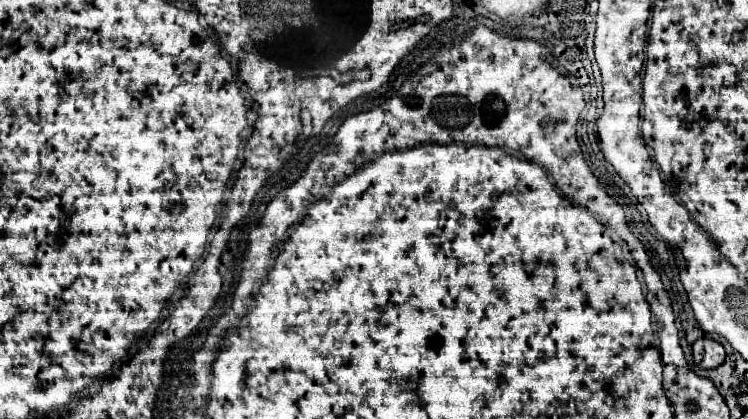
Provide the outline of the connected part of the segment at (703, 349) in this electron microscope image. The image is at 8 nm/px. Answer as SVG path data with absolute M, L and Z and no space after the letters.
M700 338L692 344L694 348L694 362L696 366L704 368L704 370L712 370L712 368L718 368L724 358L726 358L726 352L724 352L724 346L716 340L708 340L708 338Z

